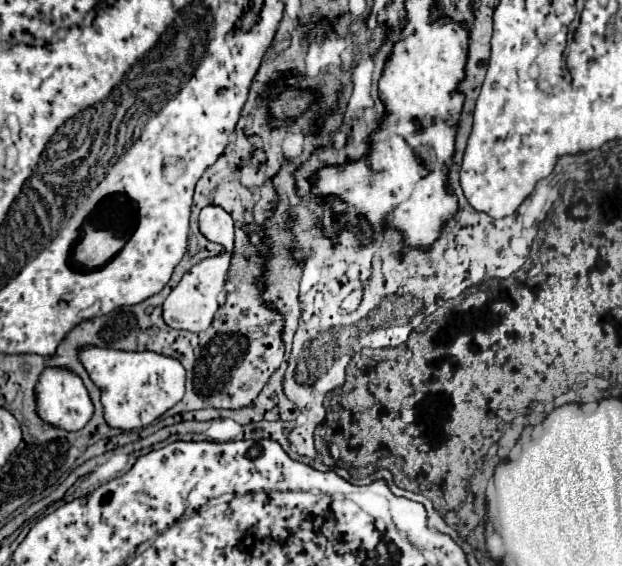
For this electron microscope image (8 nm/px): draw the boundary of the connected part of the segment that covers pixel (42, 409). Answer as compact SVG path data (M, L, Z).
M48 368L40 380L38 380L38 414L44 422L64 428L64 430L80 430L94 414L94 406L92 400L82 384L82 380L66 370L60 368Z

